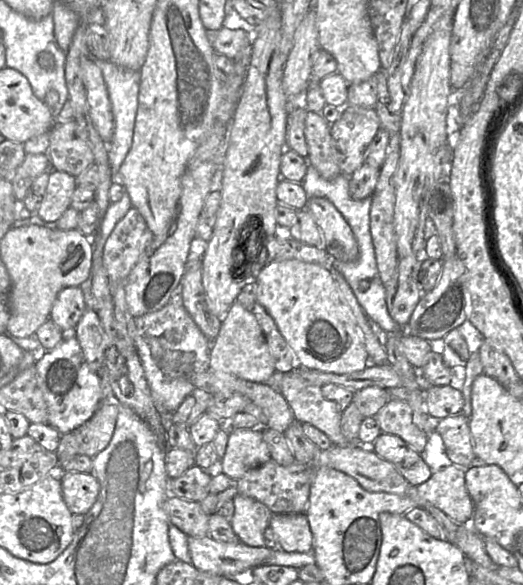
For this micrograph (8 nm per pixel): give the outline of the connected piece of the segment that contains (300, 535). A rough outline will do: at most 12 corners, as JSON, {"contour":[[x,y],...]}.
{"contour":[[305,513],[274,514],[280,549],[313,553]]}

